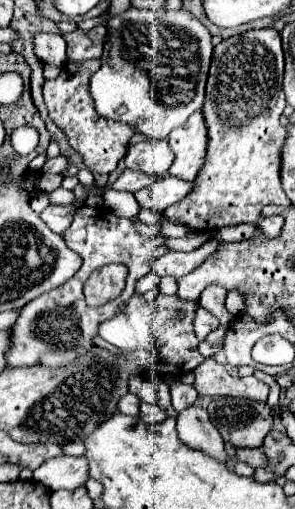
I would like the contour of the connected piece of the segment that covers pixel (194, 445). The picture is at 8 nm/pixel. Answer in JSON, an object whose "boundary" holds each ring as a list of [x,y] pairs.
{"boundary":[[[187,407],[185,411],[181,411],[177,417],[177,433],[187,447],[209,455],[219,463],[227,463],[225,441],[209,421],[205,409]]]}

